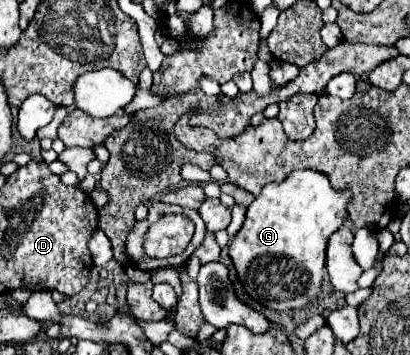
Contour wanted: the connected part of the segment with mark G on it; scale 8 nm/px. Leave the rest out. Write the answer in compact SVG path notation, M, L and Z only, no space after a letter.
M297 169L281 183L267 183L261 195L255 197L255 201L249 205L245 223L229 245L229 255L249 295L275 311L309 307L321 293L327 241L331 233L335 233L345 223L347 207L351 201L351 189L335 189L325 173L313 169Z

